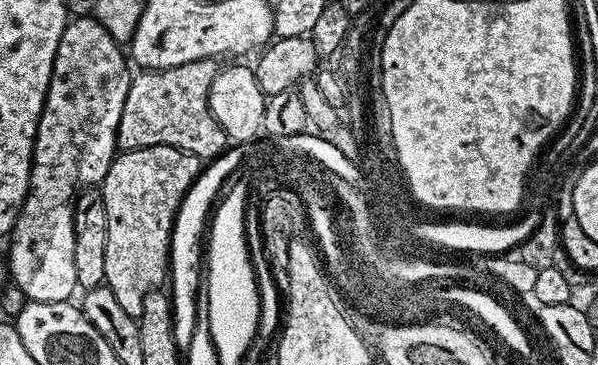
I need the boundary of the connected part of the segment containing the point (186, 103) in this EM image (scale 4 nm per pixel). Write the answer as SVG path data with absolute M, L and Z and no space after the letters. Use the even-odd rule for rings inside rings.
M198 58L196 62L166 70L141 70L134 73L129 79L123 116L119 116L118 147L126 151L148 146L170 146L176 150L186 150L202 160L212 160L225 153L231 139L226 136L209 107L211 84L218 69L214 59Z

